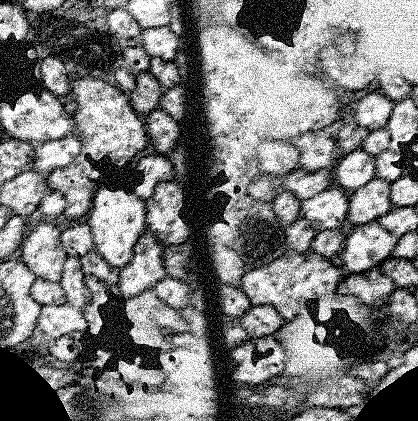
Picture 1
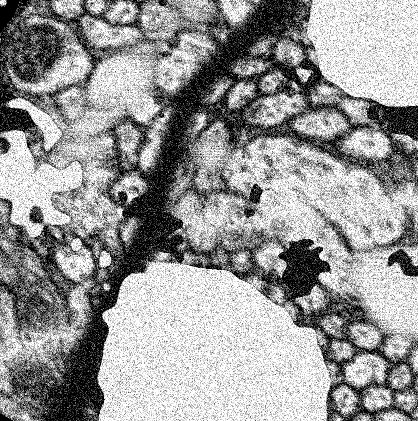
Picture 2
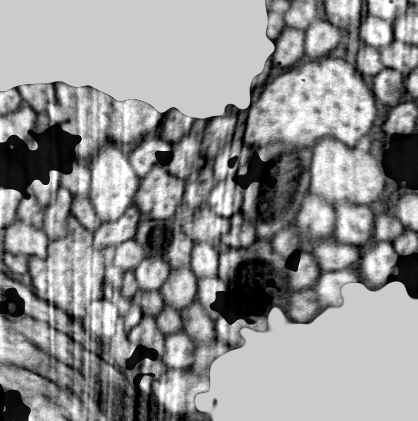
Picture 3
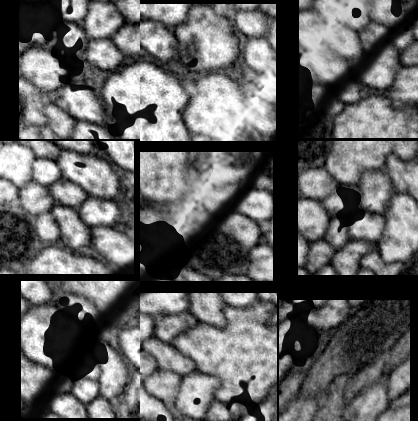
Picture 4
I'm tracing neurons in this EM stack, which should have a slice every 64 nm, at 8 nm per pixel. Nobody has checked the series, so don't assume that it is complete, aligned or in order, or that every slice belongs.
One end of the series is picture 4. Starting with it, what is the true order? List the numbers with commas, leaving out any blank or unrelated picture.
4, 2, 3, 1

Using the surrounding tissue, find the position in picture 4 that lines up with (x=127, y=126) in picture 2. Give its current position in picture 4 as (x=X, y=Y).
(x=158, y=330)

